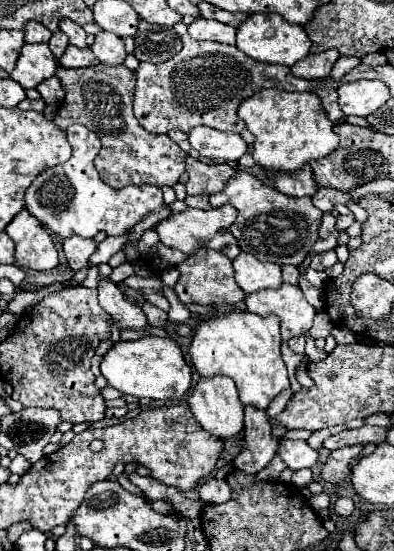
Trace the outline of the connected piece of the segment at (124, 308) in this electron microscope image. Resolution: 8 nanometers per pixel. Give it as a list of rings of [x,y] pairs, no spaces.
[[[98,265],[100,269],[100,285],[98,285],[98,301],[100,307],[112,317],[112,321],[122,329],[136,329],[146,331],[148,319],[142,313],[138,305],[132,305],[124,293],[116,287],[116,283],[108,281],[108,275],[112,273],[110,265]]]

